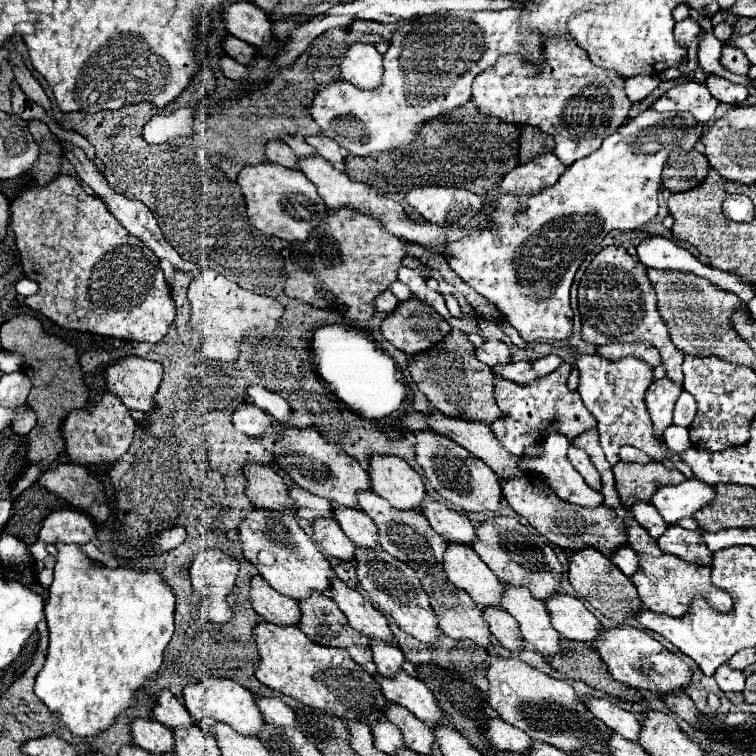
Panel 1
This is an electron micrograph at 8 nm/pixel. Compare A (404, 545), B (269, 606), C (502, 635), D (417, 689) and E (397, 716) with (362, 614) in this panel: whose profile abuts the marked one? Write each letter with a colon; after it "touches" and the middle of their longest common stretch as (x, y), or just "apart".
A: apart
B: apart
C: apart
D: apart
E: apart

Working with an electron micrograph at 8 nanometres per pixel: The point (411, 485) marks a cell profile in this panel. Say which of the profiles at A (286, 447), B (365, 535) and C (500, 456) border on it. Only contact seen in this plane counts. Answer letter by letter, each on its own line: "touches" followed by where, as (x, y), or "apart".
A: touches (368, 479)
B: apart
C: apart

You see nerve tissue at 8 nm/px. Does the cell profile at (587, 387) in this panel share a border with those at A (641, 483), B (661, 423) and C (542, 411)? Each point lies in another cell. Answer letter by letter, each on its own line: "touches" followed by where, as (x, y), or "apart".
A: touches (680, 472)
B: touches (648, 410)
C: touches (587, 409)

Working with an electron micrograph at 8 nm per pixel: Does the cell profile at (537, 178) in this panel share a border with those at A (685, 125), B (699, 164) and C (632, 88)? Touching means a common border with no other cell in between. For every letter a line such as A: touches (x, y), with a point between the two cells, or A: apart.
A: touches (534, 193)
B: apart
C: apart

